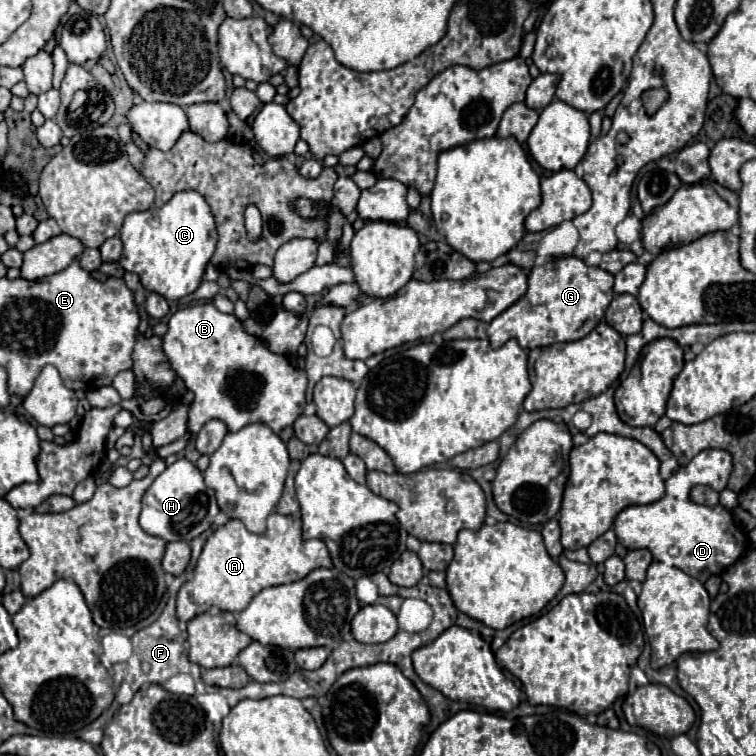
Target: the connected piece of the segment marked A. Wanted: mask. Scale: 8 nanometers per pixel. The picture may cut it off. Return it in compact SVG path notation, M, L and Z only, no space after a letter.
M270 514L264 534L252 534L240 520L228 520L208 536L192 580L184 582L178 592L176 616L178 620L188 622L212 606L228 612L240 612L260 590L296 582L316 568L330 566L330 554L322 540L302 540L302 522L298 514Z

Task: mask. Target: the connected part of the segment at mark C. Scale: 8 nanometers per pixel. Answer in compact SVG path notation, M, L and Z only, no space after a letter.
M184 190L174 194L162 208L128 214L120 238L124 242L120 266L126 272L136 272L148 292L156 292L166 300L180 300L200 286L218 232L206 200L194 190Z

